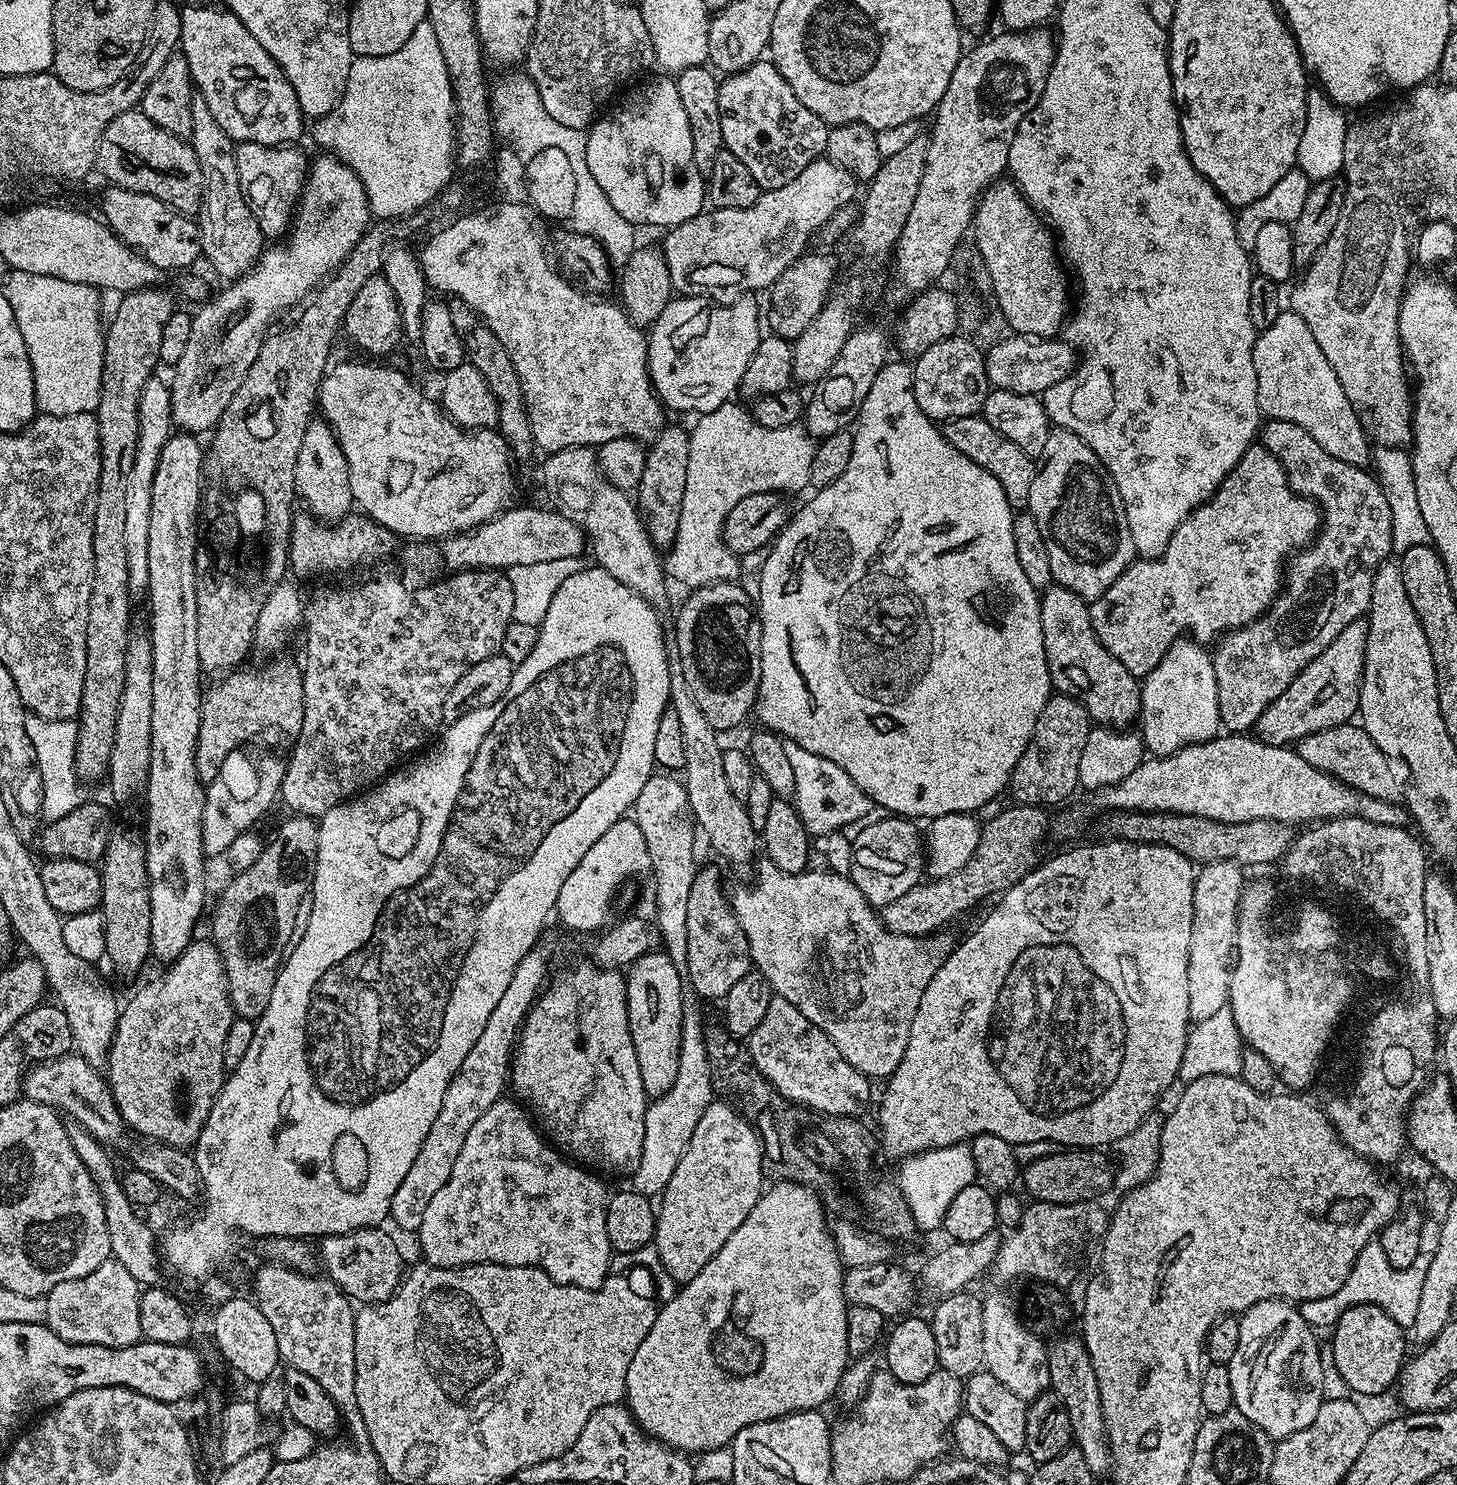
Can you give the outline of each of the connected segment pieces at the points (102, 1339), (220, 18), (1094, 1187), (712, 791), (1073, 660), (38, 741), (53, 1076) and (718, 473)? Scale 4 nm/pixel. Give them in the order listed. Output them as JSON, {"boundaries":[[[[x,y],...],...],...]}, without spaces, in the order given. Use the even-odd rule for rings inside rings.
{"boundaries":[[[[109,1258],[98,1266],[98,1270],[90,1270],[86,1278],[70,1278],[70,1282],[58,1282],[54,1290],[50,1290],[46,1297],[49,1314],[47,1325],[71,1344],[89,1344],[90,1346],[134,1346],[142,1339],[144,1330],[140,1317],[140,1293],[142,1285],[135,1280],[125,1266],[116,1259]]],[[[196,4],[193,8],[184,8],[180,14],[180,43],[179,51],[184,53],[190,66],[190,74],[195,91],[206,98],[206,106],[210,106],[210,114],[218,121],[218,126],[226,130],[233,142],[245,144],[271,144],[273,146],[292,146],[297,143],[300,135],[305,135],[306,117],[298,106],[298,94],[294,94],[294,86],[286,78],[286,74],[262,50],[262,45],[250,30],[237,18],[233,12],[220,8],[207,8],[204,4]]],[[[1052,1150],[1049,1156],[1040,1156],[1028,1169],[1023,1169],[1022,1184],[1036,1202],[1069,1204],[1099,1197],[1099,1192],[1113,1187],[1114,1164],[1100,1150]]],[[[689,685],[680,688],[680,692],[671,694],[670,708],[678,715],[681,725],[685,760],[682,783],[686,787],[690,813],[697,827],[702,834],[704,832],[709,844],[720,857],[736,866],[748,862],[750,864],[755,857],[755,850],[758,850],[758,834],[750,823],[743,801],[735,798],[727,785],[722,761],[724,748],[720,746],[719,733],[703,717]]],[[[1053,583],[1040,596],[1040,621],[1046,646],[1046,666],[1050,670],[1053,689],[1061,696],[1069,696],[1086,706],[1088,716],[1097,725],[1117,730],[1137,723],[1140,714],[1141,681],[1114,654],[1110,654],[1092,629],[1089,601],[1074,590],[1066,590]]],[[[31,714],[26,715],[26,734],[30,734],[30,742],[34,742],[34,750],[36,751],[36,770],[38,773],[38,792],[39,792],[39,796],[40,796],[40,808],[39,811],[42,813],[43,816],[43,812],[44,811],[44,816],[45,816],[45,821],[51,822],[54,820],[57,820],[58,818],[62,818],[63,816],[65,816],[66,814],[70,814],[70,810],[74,810],[77,806],[80,805],[80,803],[82,803],[82,796],[80,796],[80,784],[82,785],[82,780],[81,777],[78,775],[78,769],[76,766],[76,743],[78,742],[78,724],[76,720],[47,720],[46,718],[42,718],[41,716],[34,716]]],[[[79,1054],[59,1056],[57,1060],[45,1060],[29,1068],[22,1092],[27,1099],[82,1122],[86,1130],[105,1146],[118,1143],[126,1133],[126,1121],[112,1097],[107,1079]]],[[[729,402],[718,406],[718,410],[710,410],[709,412],[703,413],[697,419],[700,421],[697,422],[696,429],[693,427],[690,432],[692,445],[690,446],[690,466],[686,470],[686,494],[682,502],[682,514],[678,522],[676,541],[667,549],[668,556],[666,554],[667,575],[673,581],[676,579],[678,583],[685,584],[685,589],[688,590],[701,588],[707,584],[720,584],[723,580],[735,581],[739,577],[740,557],[736,553],[731,552],[726,546],[726,542],[724,541],[724,523],[730,514],[730,510],[734,510],[734,506],[738,506],[738,502],[742,502],[742,498],[750,498],[750,494],[762,494],[763,492],[800,492],[804,487],[807,489],[812,483],[812,479],[810,478],[810,462],[814,462],[817,441],[808,435],[807,428],[800,424],[791,424],[790,426],[782,426],[781,428],[767,428],[755,420],[751,411],[743,403],[740,403],[741,405],[736,403]]]]}

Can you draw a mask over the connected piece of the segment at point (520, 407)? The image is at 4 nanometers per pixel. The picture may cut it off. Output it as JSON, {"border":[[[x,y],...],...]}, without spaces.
{"border":[[[453,303],[451,310],[452,317],[454,318],[454,326],[458,326],[458,334],[464,343],[467,363],[473,364],[482,374],[482,378],[486,378],[488,391],[494,394],[494,398],[498,402],[498,431],[500,435],[508,443],[508,447],[511,448],[512,455],[517,461],[530,459],[532,452],[534,453],[530,418],[524,405],[524,395],[522,394],[522,386],[518,382],[518,374],[514,370],[514,362],[510,362],[510,354],[506,354],[506,346],[502,346],[502,342],[498,342],[494,330],[488,328],[488,325],[480,319],[479,315],[469,304]]]}

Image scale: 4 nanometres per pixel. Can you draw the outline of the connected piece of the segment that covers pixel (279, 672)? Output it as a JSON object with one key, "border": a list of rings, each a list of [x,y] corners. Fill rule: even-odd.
{"border":[[[280,660],[259,672],[256,668],[241,667],[229,672],[214,688],[206,692],[198,742],[196,769],[201,781],[215,782],[222,770],[222,762],[231,752],[243,749],[247,740],[255,738],[267,728],[277,728],[282,735],[295,738],[302,730],[304,717],[304,673]]]}

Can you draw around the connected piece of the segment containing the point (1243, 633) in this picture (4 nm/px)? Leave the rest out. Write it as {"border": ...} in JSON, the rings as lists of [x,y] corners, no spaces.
{"border":[[[1269,419],[1262,428],[1262,443],[1267,452],[1278,458],[1288,475],[1289,486],[1299,496],[1316,501],[1322,513],[1322,523],[1316,539],[1291,557],[1282,580],[1282,591],[1268,610],[1246,626],[1225,632],[1211,649],[1220,723],[1232,734],[1244,734],[1253,729],[1262,710],[1266,710],[1266,706],[1270,706],[1274,698],[1278,698],[1282,690],[1294,682],[1296,675],[1311,660],[1318,658],[1318,654],[1322,654],[1322,650],[1326,650],[1326,646],[1330,646],[1330,642],[1334,642],[1334,638],[1338,638],[1350,622],[1361,619],[1367,613],[1376,569],[1389,559],[1392,552],[1390,506],[1371,471],[1334,458],[1294,422]]]}

